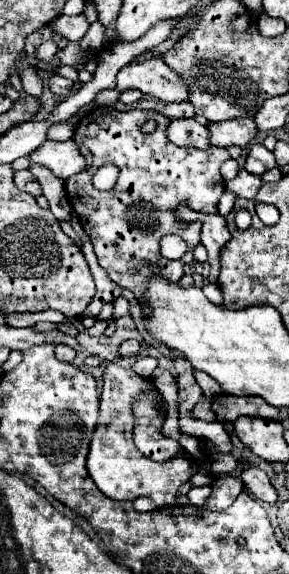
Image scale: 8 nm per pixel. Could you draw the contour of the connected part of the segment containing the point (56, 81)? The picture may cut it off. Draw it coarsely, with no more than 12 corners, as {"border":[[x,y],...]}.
{"border":[[59,74],[49,78],[49,90],[57,96],[67,96],[73,80]]}

